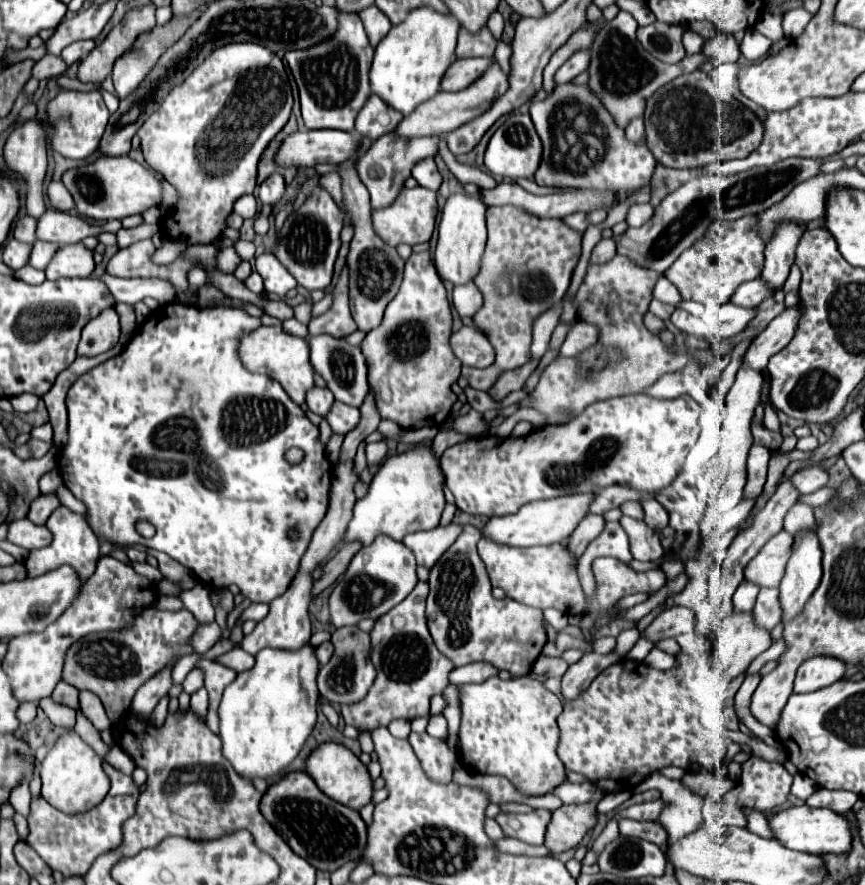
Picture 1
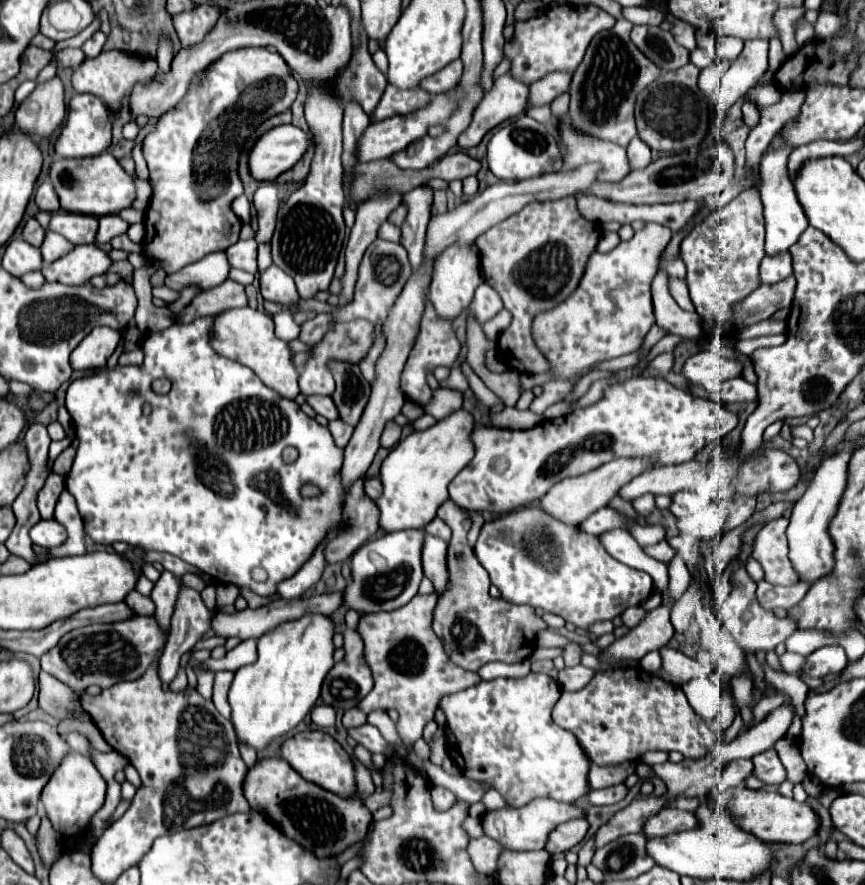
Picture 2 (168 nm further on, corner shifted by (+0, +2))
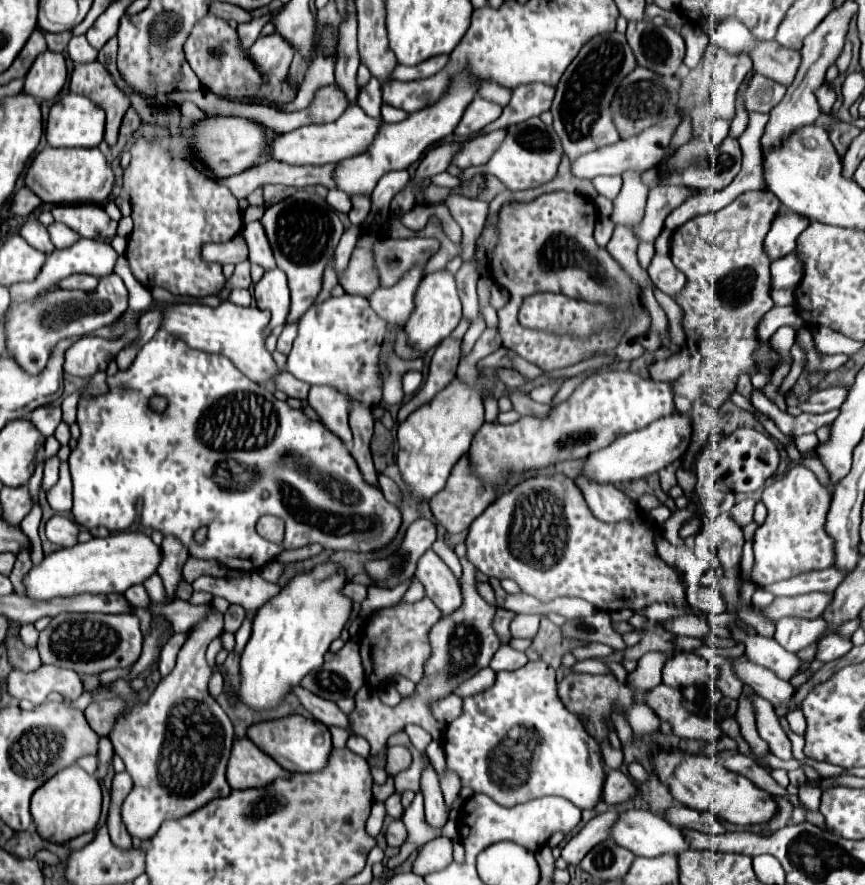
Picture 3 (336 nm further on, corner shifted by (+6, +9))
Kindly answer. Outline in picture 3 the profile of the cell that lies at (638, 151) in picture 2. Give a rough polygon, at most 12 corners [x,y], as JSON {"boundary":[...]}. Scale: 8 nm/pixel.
{"boundary":[[639,172],[623,174],[613,200],[615,224],[641,222],[649,190]]}

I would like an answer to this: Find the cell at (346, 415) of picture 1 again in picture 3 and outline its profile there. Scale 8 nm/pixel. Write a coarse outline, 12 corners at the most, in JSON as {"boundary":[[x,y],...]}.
{"boundary":[[281,370],[273,388],[305,400],[309,384]]}

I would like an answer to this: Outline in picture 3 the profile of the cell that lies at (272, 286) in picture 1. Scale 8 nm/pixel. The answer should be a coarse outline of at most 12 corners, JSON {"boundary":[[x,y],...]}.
{"boundary":[[267,270],[255,284],[257,308],[271,312],[265,336],[289,314],[285,274]]}

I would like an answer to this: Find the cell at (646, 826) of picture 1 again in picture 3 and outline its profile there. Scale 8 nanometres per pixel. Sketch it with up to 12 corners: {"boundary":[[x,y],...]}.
{"boundary":[[687,806],[669,808],[675,826],[723,834],[723,824],[709,812]]}

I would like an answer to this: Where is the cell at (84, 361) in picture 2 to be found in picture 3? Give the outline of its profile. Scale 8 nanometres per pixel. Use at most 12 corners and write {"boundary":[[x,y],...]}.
{"boundary":[[85,336],[65,354],[65,372],[91,378],[107,370],[119,342]]}

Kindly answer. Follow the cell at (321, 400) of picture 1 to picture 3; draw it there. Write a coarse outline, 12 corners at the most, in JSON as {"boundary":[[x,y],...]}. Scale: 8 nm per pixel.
{"boundary":[[363,296],[313,304],[287,370],[381,402],[385,320]]}

